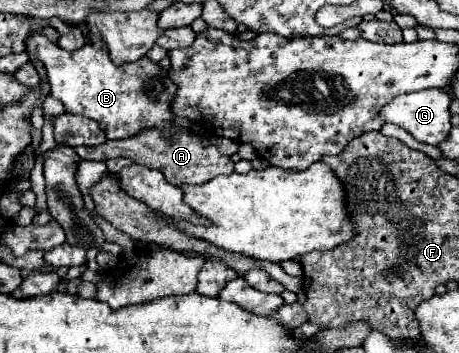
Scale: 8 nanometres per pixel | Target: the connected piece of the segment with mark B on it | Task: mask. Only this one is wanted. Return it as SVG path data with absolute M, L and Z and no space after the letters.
M29 35L25 45L27 53L41 61L47 69L51 85L49 95L59 99L67 113L99 121L107 139L125 139L139 133L143 127L169 129L171 133L175 131L171 127L173 119L169 109L177 85L169 79L167 71L149 57L117 67L105 51L105 45L87 43L77 51L65 51L45 35Z

